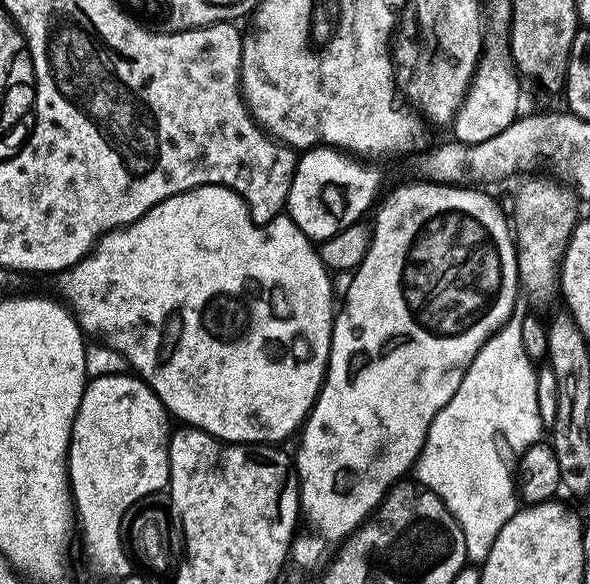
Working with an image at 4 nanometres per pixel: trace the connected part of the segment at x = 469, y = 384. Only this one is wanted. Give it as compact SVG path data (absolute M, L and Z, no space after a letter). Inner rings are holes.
M522 313L512 314L510 320L479 349L477 356L473 356L457 392L453 392L449 404L437 412L427 433L427 442L413 467L418 485L435 493L457 520L465 536L465 552L475 564L486 560L493 548L493 540L497 540L497 532L501 532L515 514L519 458L545 434L537 400L537 366L521 342L522 318Z

